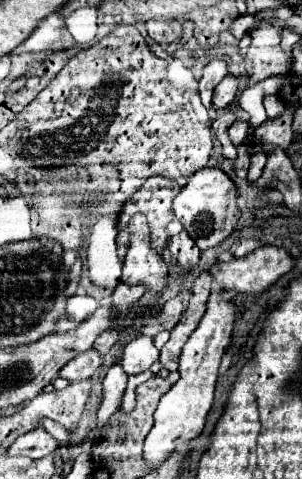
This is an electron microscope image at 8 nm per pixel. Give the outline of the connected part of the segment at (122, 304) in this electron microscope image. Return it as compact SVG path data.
M120 282L112 292L112 306L116 306L116 310L120 310L122 314L124 310L128 310L128 306L132 306L132 302L138 302L144 292L146 290L142 286L126 286Z

